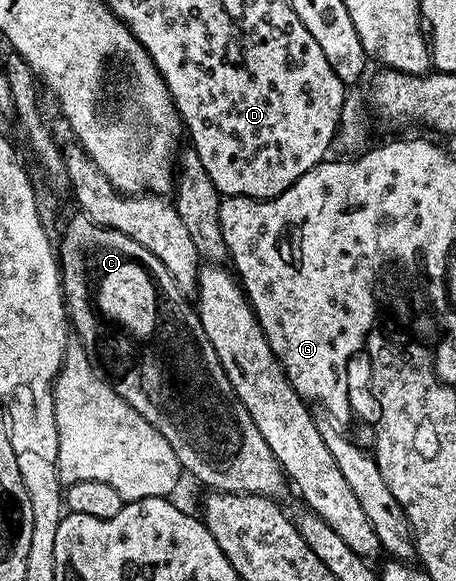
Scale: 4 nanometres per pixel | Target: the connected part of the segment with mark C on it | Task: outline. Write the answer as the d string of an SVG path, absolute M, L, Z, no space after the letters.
M75 215L69 218L60 244L58 240L60 282L75 339L84 345L114 391L170 442L170 450L178 454L181 469L201 480L205 489L280 498L286 485L284 471L270 446L266 446L266 438L254 426L254 418L250 418L246 406L230 386L230 378L226 378L226 370L222 370L222 362L218 362L206 330L202 330L200 313L176 285L170 270L146 246L134 242L134 238L98 226L86 215Z

